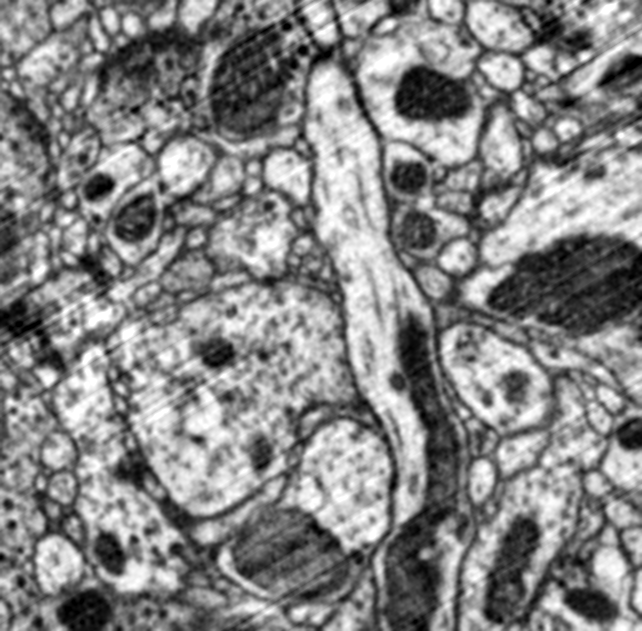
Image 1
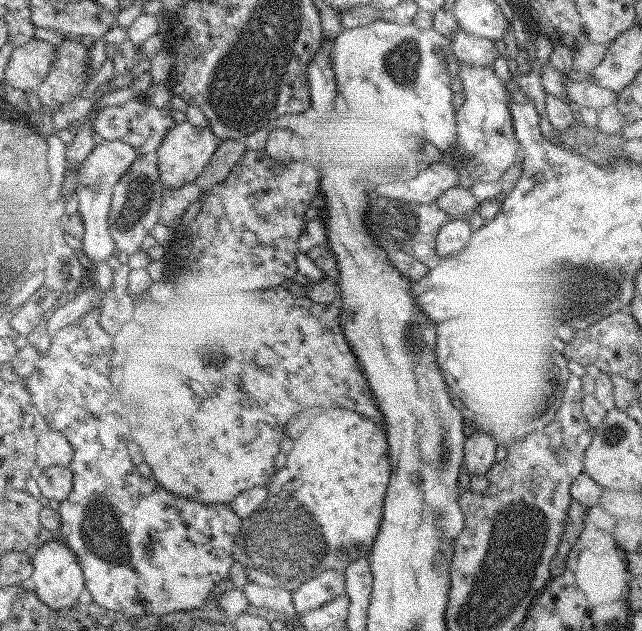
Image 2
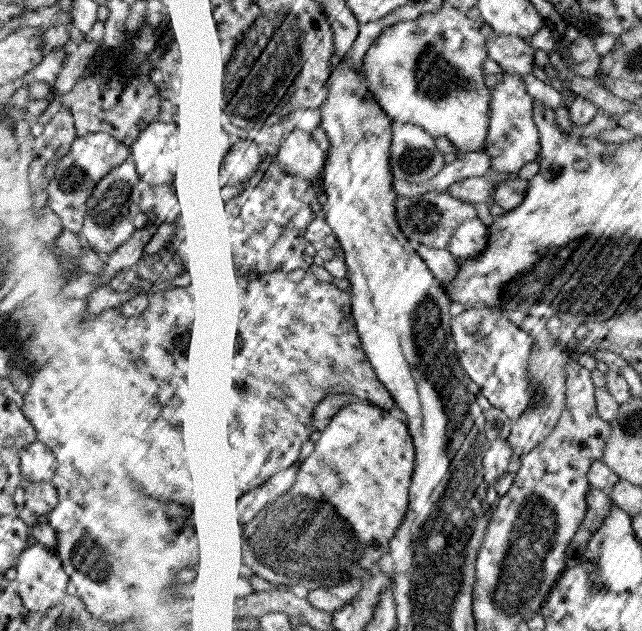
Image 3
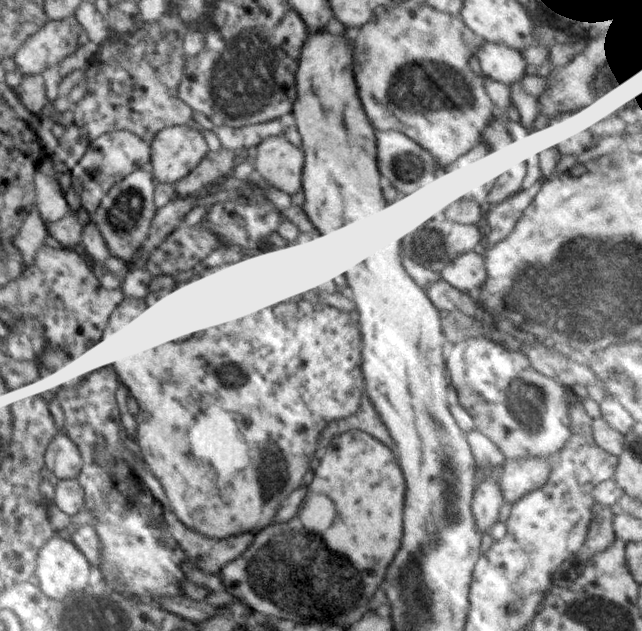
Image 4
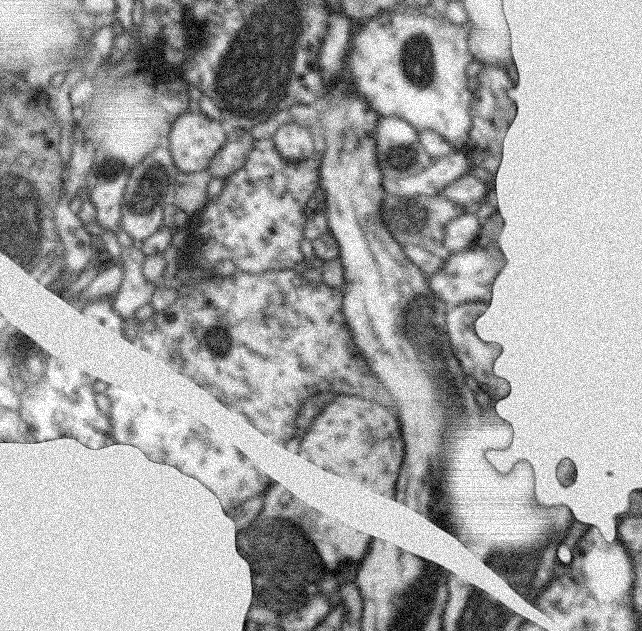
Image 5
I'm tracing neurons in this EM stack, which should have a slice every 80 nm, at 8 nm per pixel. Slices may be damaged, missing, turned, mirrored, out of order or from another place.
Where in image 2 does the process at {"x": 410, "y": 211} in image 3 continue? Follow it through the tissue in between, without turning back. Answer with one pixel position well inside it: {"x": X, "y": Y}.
{"x": 411, "y": 228}

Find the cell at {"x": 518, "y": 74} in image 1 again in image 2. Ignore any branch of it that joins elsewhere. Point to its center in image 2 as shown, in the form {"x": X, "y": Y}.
{"x": 480, "y": 53}

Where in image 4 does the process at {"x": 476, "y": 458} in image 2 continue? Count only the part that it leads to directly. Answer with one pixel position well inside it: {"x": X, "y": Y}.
{"x": 487, "y": 504}

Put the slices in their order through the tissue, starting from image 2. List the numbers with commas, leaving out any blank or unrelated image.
2, 5, 3, 1, 4

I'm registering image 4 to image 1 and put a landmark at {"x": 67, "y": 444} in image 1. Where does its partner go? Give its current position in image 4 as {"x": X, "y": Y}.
{"x": 70, "y": 449}

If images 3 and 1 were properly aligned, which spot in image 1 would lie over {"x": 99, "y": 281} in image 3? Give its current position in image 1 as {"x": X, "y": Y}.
{"x": 125, "y": 289}

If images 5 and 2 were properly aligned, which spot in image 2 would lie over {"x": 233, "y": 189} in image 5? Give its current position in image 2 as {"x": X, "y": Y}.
{"x": 222, "y": 206}

